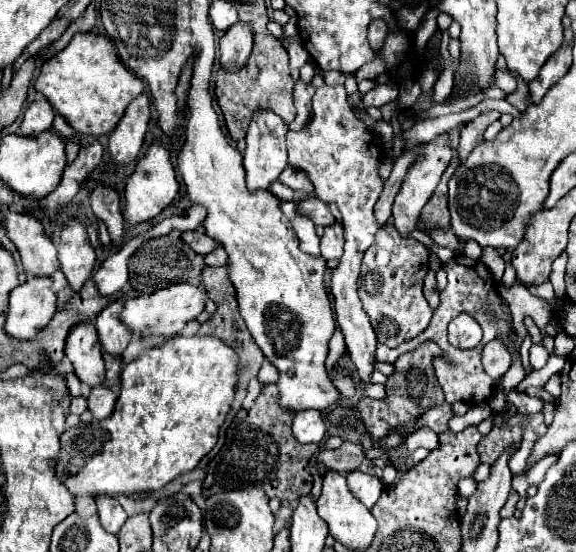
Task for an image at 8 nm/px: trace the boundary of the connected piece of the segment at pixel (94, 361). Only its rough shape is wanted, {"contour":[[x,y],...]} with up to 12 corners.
{"contour":[[75,324],[65,356],[87,386],[105,378],[95,324]]}

